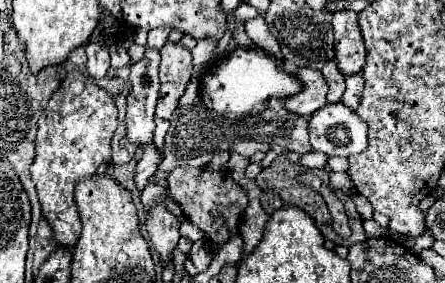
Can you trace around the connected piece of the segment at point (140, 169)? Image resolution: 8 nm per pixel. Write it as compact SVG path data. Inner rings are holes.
M155 143L143 145L143 157L137 163L137 175L135 175L135 183L137 183L139 189L143 189L147 179L157 173L159 163L161 163L161 155L159 155Z

